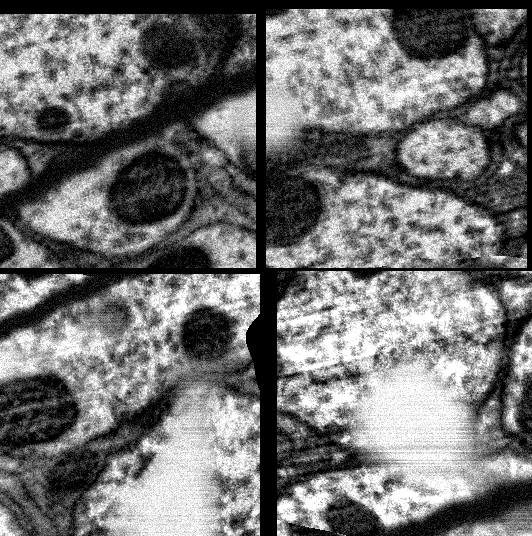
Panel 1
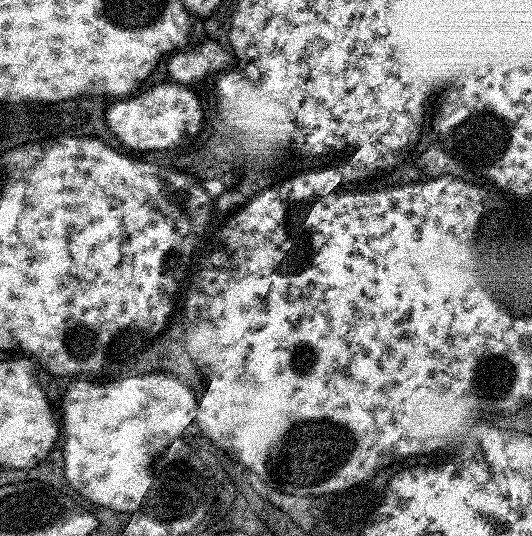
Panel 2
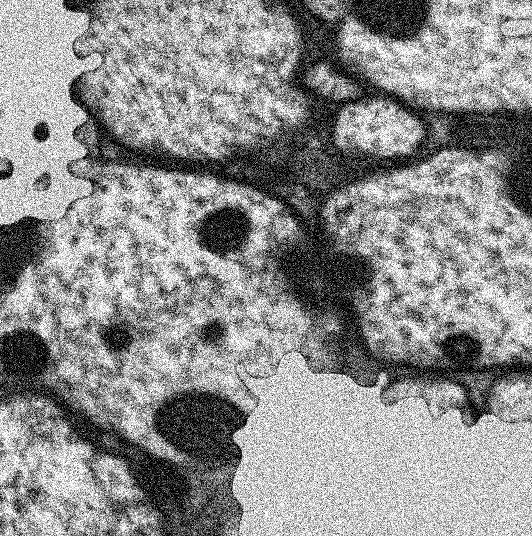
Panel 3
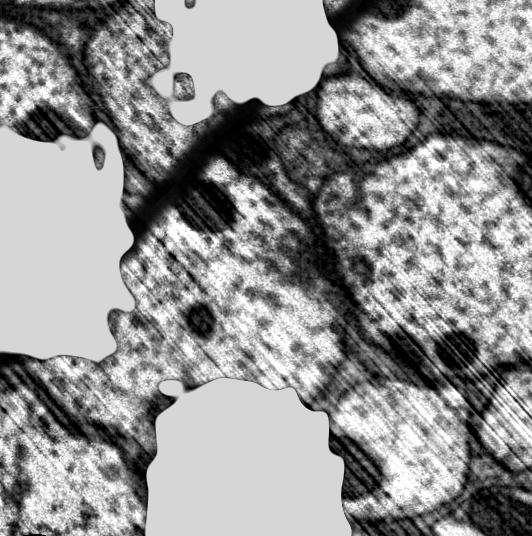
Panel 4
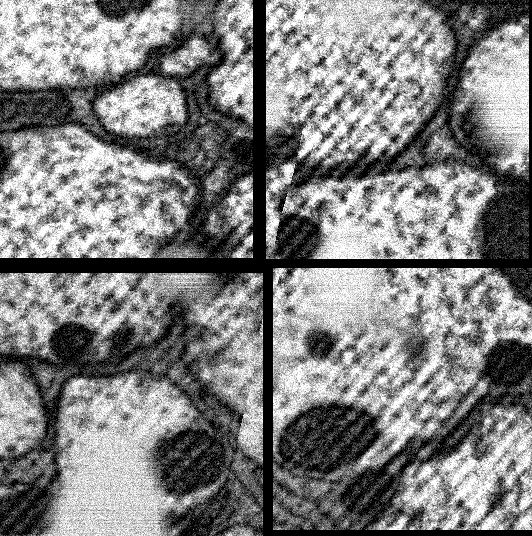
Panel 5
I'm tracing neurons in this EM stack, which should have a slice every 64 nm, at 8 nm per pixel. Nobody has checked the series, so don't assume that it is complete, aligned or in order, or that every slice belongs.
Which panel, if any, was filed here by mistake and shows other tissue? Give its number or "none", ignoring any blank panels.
none

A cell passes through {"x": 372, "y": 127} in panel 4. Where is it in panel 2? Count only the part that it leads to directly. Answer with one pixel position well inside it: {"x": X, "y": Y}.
{"x": 167, "y": 116}

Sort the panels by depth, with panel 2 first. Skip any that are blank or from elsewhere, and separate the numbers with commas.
2, 4, 5, 3, 1

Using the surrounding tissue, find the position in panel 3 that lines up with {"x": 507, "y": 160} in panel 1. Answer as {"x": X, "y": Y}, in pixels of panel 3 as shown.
{"x": 312, "y": 136}

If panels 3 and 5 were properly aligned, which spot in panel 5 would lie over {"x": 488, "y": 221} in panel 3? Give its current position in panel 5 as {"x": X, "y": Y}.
{"x": 33, "y": 197}

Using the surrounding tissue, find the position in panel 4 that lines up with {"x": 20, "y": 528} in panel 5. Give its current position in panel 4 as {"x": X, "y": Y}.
{"x": 504, "y": 530}

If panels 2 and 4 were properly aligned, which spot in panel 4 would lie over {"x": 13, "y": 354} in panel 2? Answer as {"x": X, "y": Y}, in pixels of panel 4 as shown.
{"x": 524, "y": 365}

